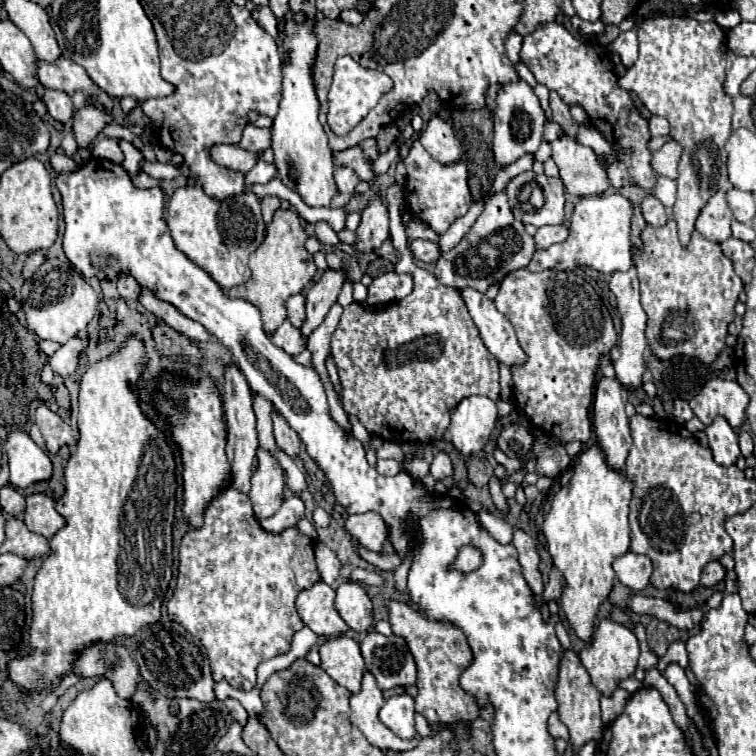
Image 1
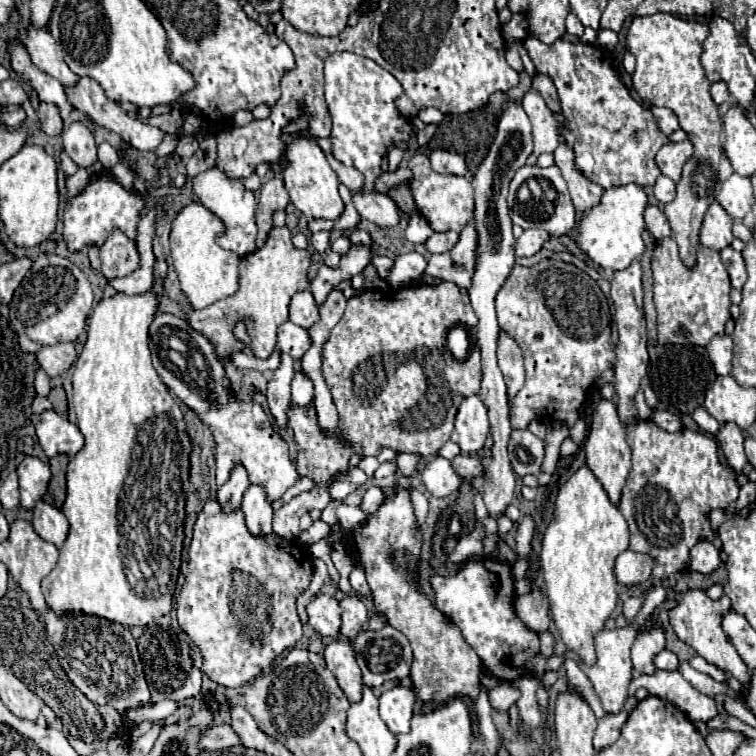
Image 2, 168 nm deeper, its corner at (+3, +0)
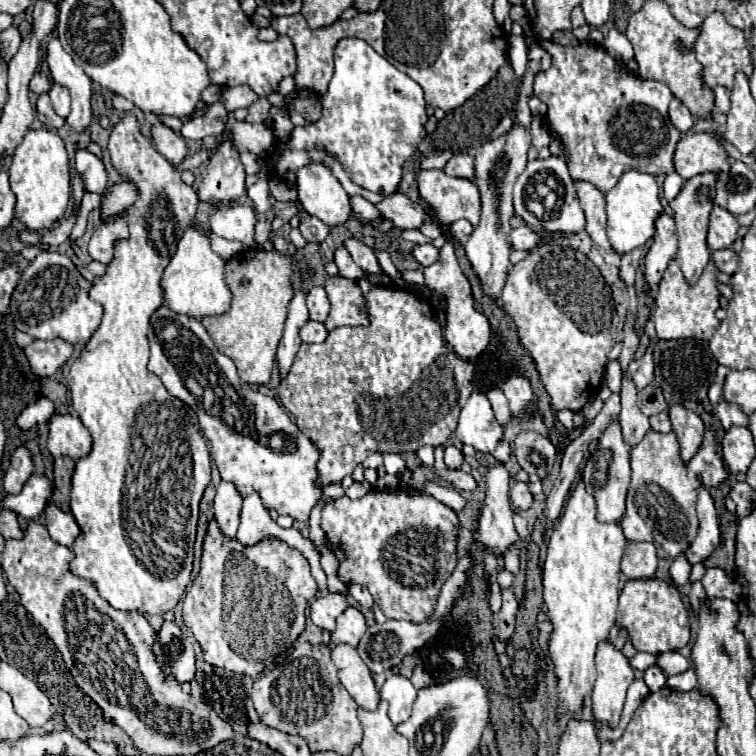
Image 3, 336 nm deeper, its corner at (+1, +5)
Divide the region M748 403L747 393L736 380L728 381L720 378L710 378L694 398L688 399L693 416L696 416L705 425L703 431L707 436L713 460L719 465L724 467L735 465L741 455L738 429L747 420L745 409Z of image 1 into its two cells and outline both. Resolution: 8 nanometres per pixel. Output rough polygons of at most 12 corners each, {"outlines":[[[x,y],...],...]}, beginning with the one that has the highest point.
{"outlines":[[[710,378],[688,399],[703,425],[746,422],[747,393],[736,380]],[[716,417],[703,431],[724,467],[741,455],[738,429]]]}

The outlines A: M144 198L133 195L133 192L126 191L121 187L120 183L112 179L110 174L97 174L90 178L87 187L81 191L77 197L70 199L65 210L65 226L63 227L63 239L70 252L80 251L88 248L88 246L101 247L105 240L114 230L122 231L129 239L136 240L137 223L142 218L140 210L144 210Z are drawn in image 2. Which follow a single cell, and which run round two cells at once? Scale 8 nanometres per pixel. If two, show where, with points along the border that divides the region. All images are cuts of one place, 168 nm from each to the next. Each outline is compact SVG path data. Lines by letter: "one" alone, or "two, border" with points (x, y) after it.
A: one

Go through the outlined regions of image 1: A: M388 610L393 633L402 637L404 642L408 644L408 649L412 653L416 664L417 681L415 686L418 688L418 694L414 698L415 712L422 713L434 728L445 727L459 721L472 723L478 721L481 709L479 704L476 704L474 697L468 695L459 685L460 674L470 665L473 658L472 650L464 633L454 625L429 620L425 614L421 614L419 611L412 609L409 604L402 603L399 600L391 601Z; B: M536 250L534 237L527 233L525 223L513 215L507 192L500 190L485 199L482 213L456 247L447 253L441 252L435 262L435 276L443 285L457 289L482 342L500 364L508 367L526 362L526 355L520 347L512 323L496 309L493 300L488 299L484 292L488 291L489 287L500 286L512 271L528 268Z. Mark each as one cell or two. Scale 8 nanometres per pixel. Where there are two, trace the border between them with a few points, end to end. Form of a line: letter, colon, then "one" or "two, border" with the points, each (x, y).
A: one
B: two, border (457, 290), (470, 286), (483, 293)

